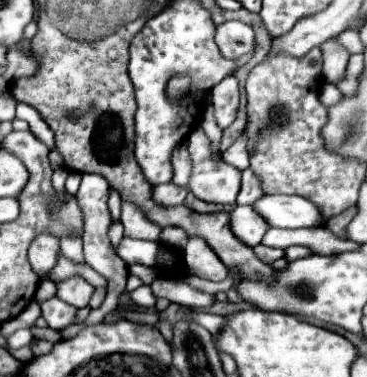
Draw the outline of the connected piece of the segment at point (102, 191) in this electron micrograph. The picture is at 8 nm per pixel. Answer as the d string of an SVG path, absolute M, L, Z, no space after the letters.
M84 173L82 175L82 183L80 183L80 189L76 193L76 201L78 201L78 207L82 211L82 219L84 219L84 235L82 235L82 241L84 241L84 259L86 263L96 269L100 275L106 277L108 281L108 295L104 299L104 303L98 307L98 309L92 309L90 315L86 317L86 321L81 324L71 325L61 331L63 340L71 339L75 337L84 327L88 325L94 325L94 323L100 323L110 311L114 311L118 307L118 297L124 293L126 289L126 277L128 277L128 267L124 265L122 259L118 259L118 255L114 253L112 245L110 245L110 239L108 239L108 225L110 225L110 211L108 211L108 181L102 177L102 175L96 175L94 173Z

